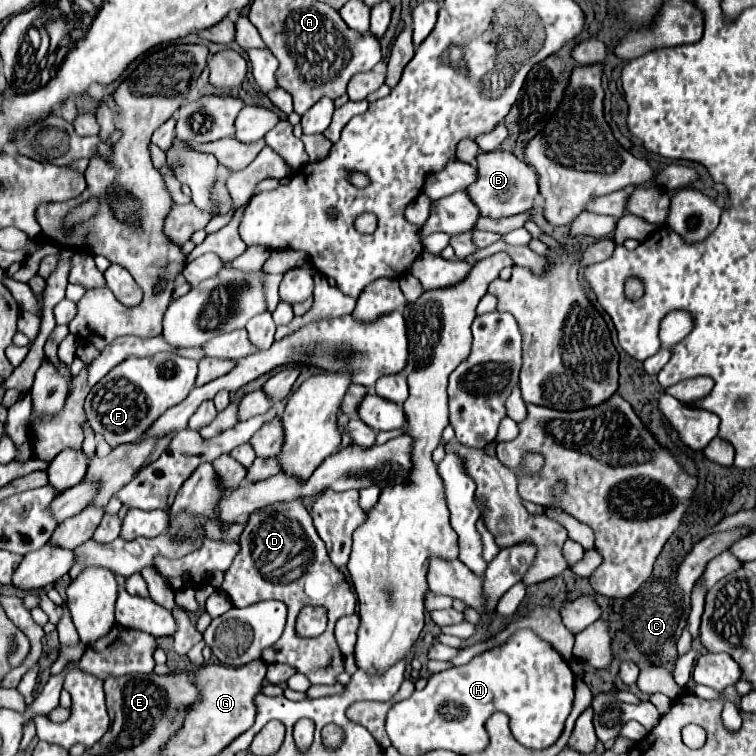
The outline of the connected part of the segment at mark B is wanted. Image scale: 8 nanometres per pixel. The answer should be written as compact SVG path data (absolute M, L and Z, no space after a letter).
M488 152L478 156L478 180L466 190L482 216L504 218L526 212L532 208L538 194L538 174L526 162L516 158L510 152Z

